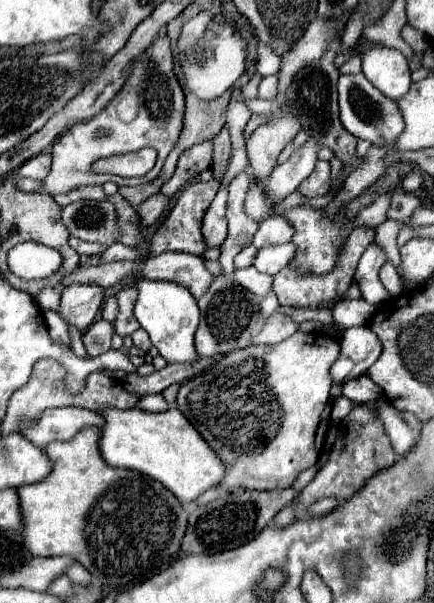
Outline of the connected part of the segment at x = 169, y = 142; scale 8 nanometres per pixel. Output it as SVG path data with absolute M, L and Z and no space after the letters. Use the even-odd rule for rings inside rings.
M156 37L150 47L140 53L132 65L132 73L124 87L118 91L118 95L108 103L102 113L94 115L88 121L80 121L70 125L68 131L64 131L52 145L52 171L44 179L42 191L48 195L56 195L62 191L70 191L82 185L104 185L106 181L120 185L142 185L150 183L162 169L166 157L174 149L174 145L180 139L182 127L184 127L184 111L186 101L182 87L174 75L174 63L172 63L172 51L170 51L170 37ZM142 147L154 147L158 151L158 161L154 169L138 179L124 179L118 175L98 175L92 173L92 163L104 157L112 155L126 155L132 151L138 151Z

